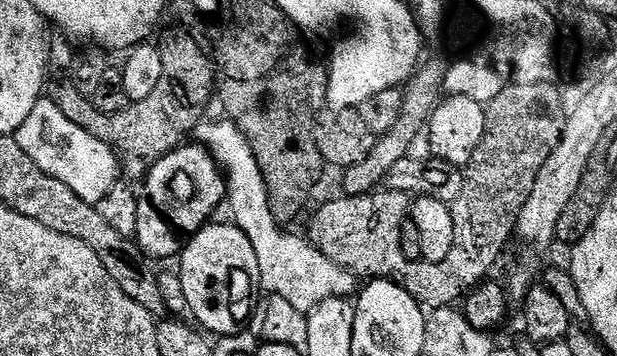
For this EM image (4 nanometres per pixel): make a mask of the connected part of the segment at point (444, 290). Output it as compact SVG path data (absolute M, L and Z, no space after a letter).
M545 82L504 84L503 90L495 99L485 105L487 126L473 159L465 166L461 195L450 202L453 215L454 249L441 263L429 263L424 260L410 260L399 252L401 243L401 223L409 220L412 198L405 193L376 191L363 193L360 197L339 195L336 201L327 201L311 217L311 226L306 236L312 245L321 251L333 263L358 275L363 279L388 279L400 286L407 294L429 309L452 306L457 299L482 284L487 274L497 263L510 239L516 234L519 215L541 167L545 165L550 153L557 147L566 123L566 111L563 95L554 84Z

